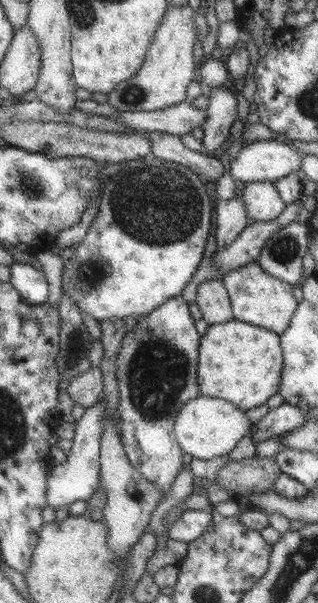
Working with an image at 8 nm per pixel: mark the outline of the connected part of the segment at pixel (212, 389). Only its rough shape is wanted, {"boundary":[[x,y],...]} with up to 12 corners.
{"boundary":[[235,319],[198,343],[201,395],[245,412],[278,393],[282,347]]}

